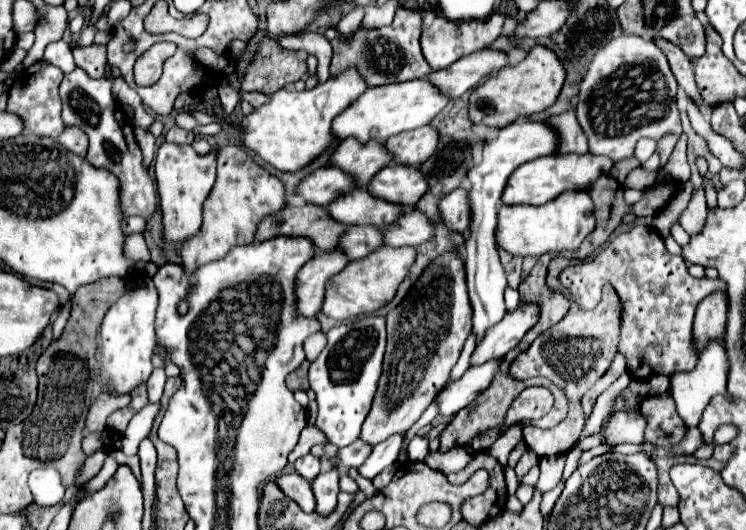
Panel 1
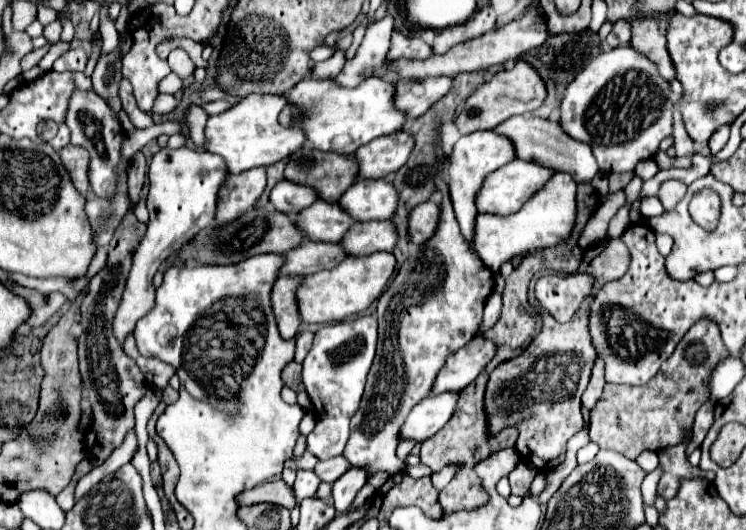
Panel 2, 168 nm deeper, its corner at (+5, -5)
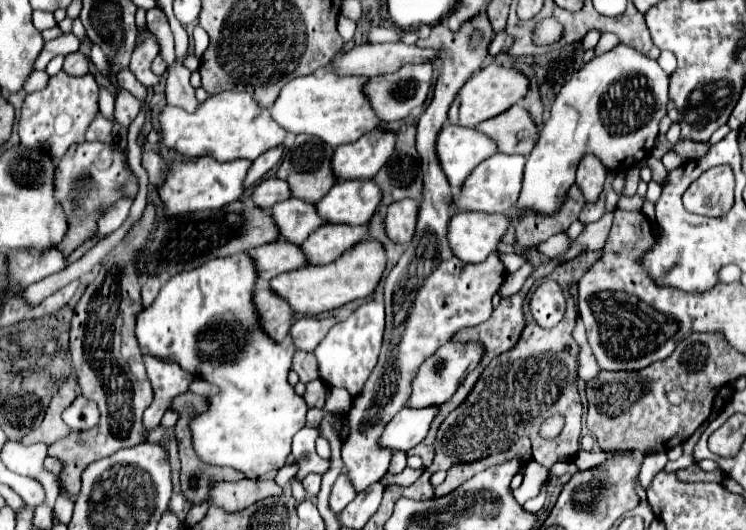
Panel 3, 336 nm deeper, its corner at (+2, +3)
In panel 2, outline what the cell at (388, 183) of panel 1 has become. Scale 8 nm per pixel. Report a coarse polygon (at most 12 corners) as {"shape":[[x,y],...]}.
{"shape":[[358,179],[338,205],[356,221],[386,221],[398,195]]}

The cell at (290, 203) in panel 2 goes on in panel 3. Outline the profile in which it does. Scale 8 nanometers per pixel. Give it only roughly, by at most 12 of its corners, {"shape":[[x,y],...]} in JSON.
{"shape":[[273,177],[253,191],[255,205],[271,209],[291,197],[289,183]]}

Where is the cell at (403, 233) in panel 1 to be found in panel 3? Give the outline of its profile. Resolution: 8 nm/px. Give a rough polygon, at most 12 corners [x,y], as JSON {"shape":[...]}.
{"shape":[[323,225],[303,241],[311,265],[335,261],[369,237],[369,225]]}

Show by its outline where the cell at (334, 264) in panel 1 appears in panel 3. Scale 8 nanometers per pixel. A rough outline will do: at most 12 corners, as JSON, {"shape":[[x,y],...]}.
{"shape":[[269,287],[255,289],[263,329],[275,341],[289,335],[291,305]]}

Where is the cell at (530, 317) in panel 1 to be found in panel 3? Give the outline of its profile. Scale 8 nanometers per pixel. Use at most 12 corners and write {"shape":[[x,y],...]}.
{"shape":[[449,341],[421,365],[409,407],[445,403],[481,363],[479,341]]}

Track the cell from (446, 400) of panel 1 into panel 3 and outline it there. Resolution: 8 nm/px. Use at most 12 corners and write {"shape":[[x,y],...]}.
{"shape":[[437,405],[401,409],[381,435],[381,445],[413,449],[425,439]]}

